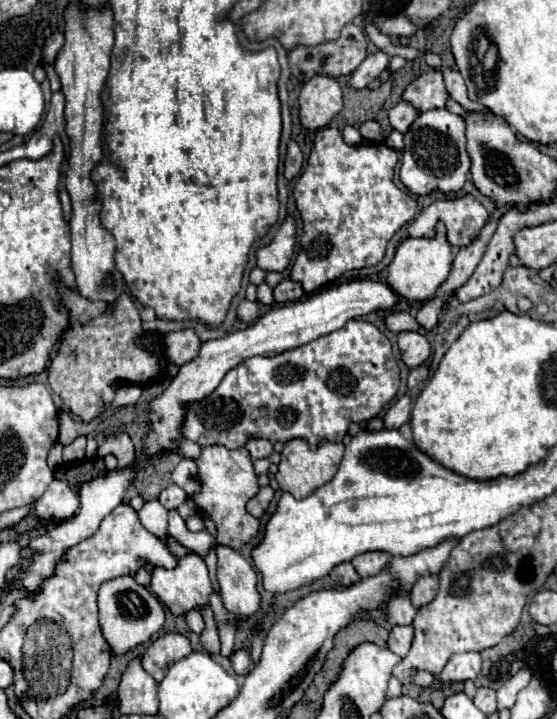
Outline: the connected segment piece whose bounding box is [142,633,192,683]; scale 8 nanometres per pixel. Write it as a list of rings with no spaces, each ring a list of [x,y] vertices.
[[[166,633],[158,637],[142,655],[142,667],[146,673],[154,677],[154,681],[162,681],[168,667],[192,653],[190,641],[180,633]]]

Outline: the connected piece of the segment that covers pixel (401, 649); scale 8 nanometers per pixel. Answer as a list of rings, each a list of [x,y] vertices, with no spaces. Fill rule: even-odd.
[[[408,625],[408,627],[392,627],[390,631],[390,639],[388,639],[388,649],[400,657],[404,657],[410,647],[412,647],[412,639],[414,639],[414,629]]]

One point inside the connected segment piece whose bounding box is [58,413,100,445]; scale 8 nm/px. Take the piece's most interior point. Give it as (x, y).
(69, 429)

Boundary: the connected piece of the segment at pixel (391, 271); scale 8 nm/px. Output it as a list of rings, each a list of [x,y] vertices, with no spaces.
[[[442,223],[436,225],[434,239],[404,239],[392,263],[388,265],[388,285],[408,301],[428,301],[434,297],[436,289],[446,281],[452,265],[452,247],[446,241],[446,229]]]

